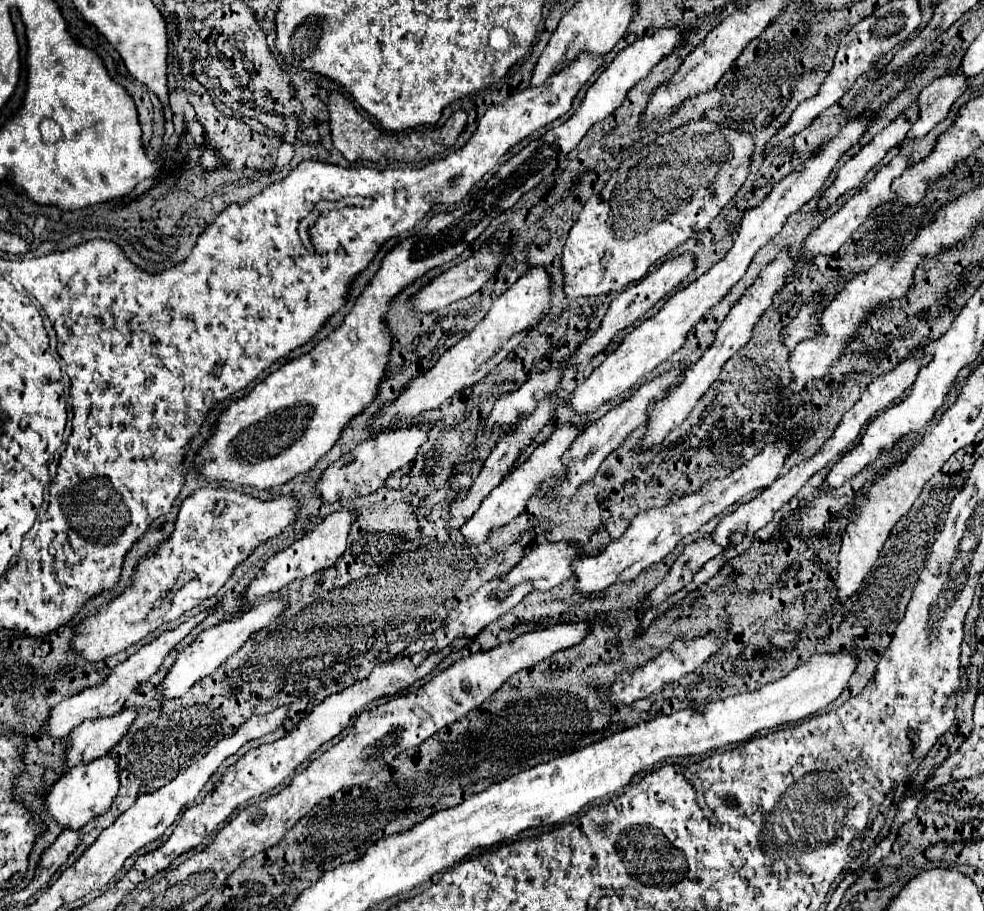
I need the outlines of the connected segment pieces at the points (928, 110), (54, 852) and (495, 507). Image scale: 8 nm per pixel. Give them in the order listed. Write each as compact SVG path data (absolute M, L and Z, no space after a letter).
M960 69L928 85L918 97L920 115L918 121L912 125L912 129L908 131L908 139L924 137L932 127L936 127L948 115L952 103L962 95L964 89L966 89L966 77L962 77Z
M62 831L58 839L40 855L40 861L36 865L36 877L40 883L50 881L50 877L56 873L56 869L68 859L68 855L76 849L80 841L78 831Z
M566 423L564 427L556 429L546 443L538 445L536 451L528 457L528 461L522 463L520 467L516 467L510 475L506 475L504 481L502 481L496 489L492 489L490 495L482 501L482 505L480 505L480 509L474 513L474 517L472 517L466 525L460 527L462 537L464 537L466 541L474 543L474 545L484 543L484 541L490 537L492 531L496 531L496 529L504 527L506 523L510 523L510 521L526 507L526 501L528 501L532 495L538 493L542 481L546 481L548 477L562 477L562 475L564 475L564 465L562 465L560 457L562 457L562 453L568 449L568 445L572 443L572 439L574 439L580 431L582 431L582 427L572 427L572 425Z

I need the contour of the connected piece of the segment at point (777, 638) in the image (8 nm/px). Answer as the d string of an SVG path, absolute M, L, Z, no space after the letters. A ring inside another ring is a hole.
M778 631L778 633L772 637L772 643L774 643L776 647L780 647L780 649L792 649L796 641L798 641L798 633L796 633L796 631L786 631L786 633Z

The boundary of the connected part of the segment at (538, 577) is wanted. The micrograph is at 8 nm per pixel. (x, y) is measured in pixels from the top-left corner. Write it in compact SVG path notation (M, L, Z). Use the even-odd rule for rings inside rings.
M568 541L538 545L500 581L502 589L512 589L520 583L532 583L534 589L548 591L572 577L570 561L576 557L576 547Z

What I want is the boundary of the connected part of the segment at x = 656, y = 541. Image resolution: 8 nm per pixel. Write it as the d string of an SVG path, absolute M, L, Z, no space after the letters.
M794 439L776 441L774 445L766 445L754 459L740 465L736 471L732 471L726 477L720 477L716 481L708 481L700 491L684 495L680 499L670 501L666 507L650 509L634 517L628 531L608 545L600 555L596 557L582 557L572 561L572 571L576 575L576 591L578 593L598 593L604 591L610 585L628 585L632 583L646 567L662 561L674 547L690 533L698 531L704 523L708 523L712 517L722 515L730 505L740 501L744 495L754 493L758 489L764 489L776 481L780 475L780 469L784 465L786 455L792 453Z

